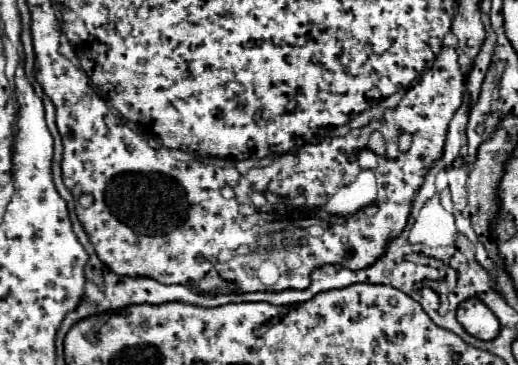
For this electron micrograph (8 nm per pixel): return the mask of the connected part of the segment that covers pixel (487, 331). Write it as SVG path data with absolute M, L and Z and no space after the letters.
M467 298L459 304L457 320L469 334L481 340L493 340L499 334L497 316L477 298Z

